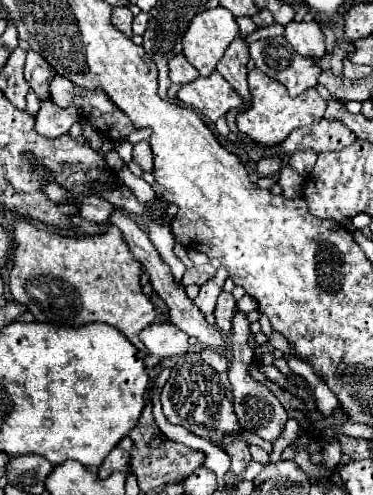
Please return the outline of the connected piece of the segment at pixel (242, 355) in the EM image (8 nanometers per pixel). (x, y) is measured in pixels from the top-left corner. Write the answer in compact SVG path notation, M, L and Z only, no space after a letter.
M236 310L232 324L234 324L232 326L232 364L228 370L228 380L230 380L232 390L234 390L234 412L236 412L240 426L244 430L260 436L266 442L276 442L282 434L282 428L286 426L288 414L284 412L284 406L280 404L280 400L276 400L264 384L260 384L258 380L252 380L252 374L248 372L250 362L254 358L252 348L248 346L248 336L250 336L248 316L244 312Z

